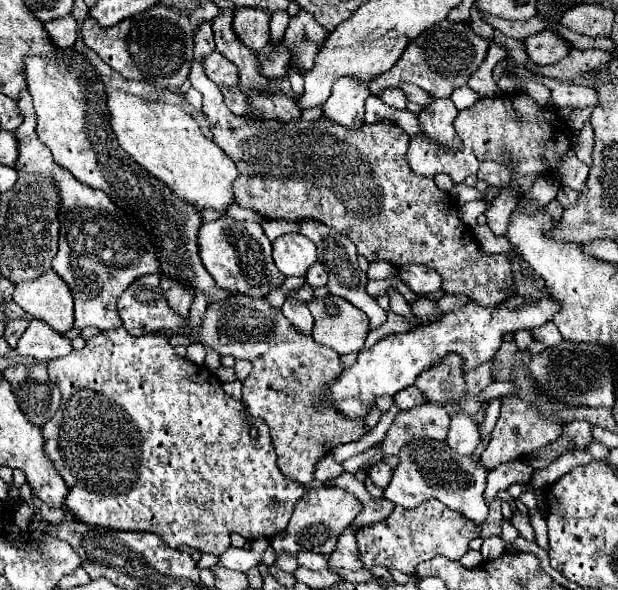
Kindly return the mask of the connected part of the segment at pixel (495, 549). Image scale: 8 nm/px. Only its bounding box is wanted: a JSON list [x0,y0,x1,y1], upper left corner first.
[480,536,507,561]

